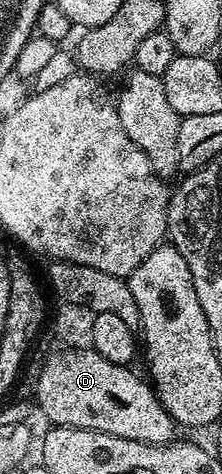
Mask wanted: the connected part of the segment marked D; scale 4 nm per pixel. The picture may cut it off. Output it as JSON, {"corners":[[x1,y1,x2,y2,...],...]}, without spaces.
{"corners":[[92,348,58,349,47,356,38,374,38,406,51,427,99,430,153,446,165,446,175,437,174,419,160,404,153,385,143,375,142,379,133,374,130,366,104,360,104,356]]}

